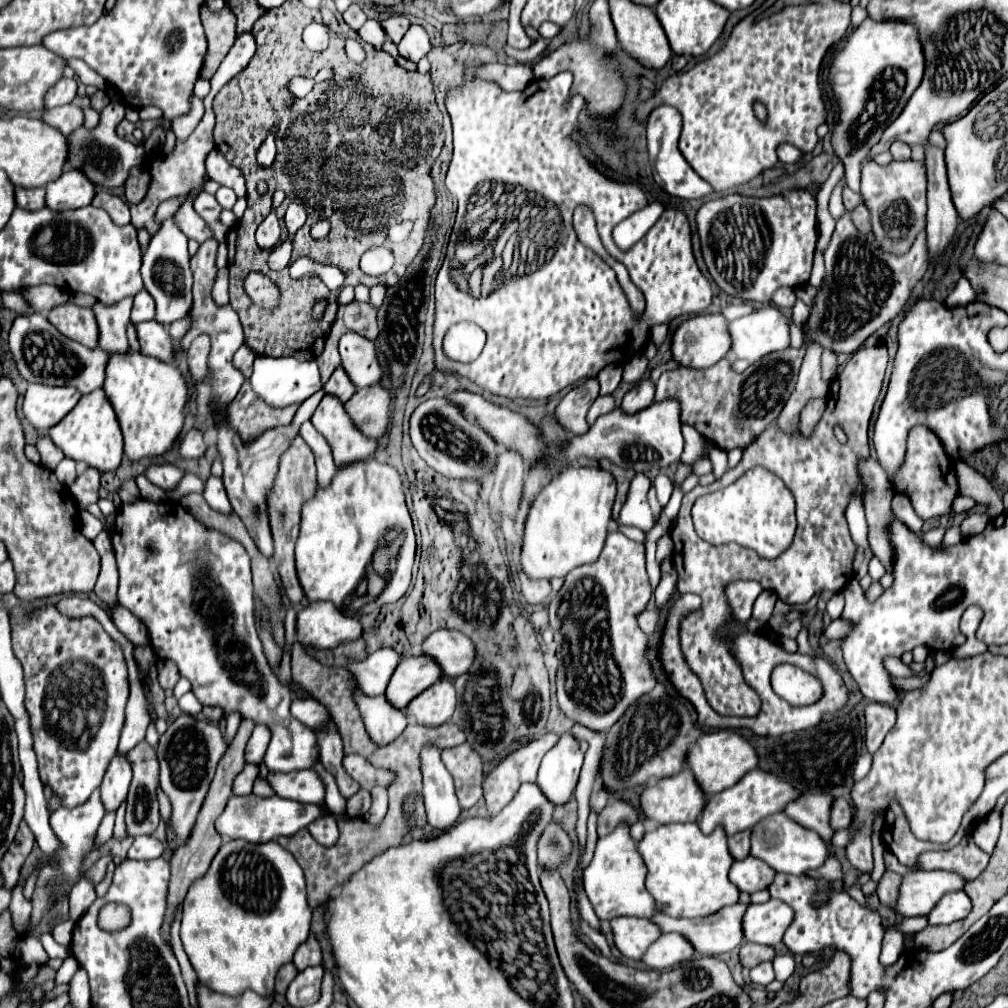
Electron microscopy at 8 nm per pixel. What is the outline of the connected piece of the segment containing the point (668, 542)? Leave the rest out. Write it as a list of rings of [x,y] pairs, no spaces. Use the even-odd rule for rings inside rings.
[[[662,535],[656,543],[656,561],[662,563],[666,557],[670,557],[674,551],[674,545],[672,545],[672,539],[670,535]]]

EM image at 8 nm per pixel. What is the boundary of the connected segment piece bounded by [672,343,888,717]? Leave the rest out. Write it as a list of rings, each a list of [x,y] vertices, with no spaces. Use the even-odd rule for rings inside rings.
[[[884,343],[860,347],[856,353],[852,353],[850,361],[838,371],[836,379],[830,383],[830,389],[840,389],[840,391],[836,397],[830,397],[832,401],[828,401],[824,417],[820,419],[810,439],[786,435],[784,431],[780,431],[776,423],[772,423],[750,447],[744,449],[742,461],[734,469],[728,469],[724,477],[710,487],[698,485],[682,499],[678,521],[676,527],[672,529],[672,539],[680,539],[682,553],[678,549],[672,559],[678,571],[678,591],[700,595],[702,609],[688,615],[682,621],[680,643],[690,669],[700,677],[704,685],[710,707],[720,715],[754,717],[760,711],[760,697],[744,681],[742,669],[740,665],[736,665],[736,657],[730,647],[734,635],[738,633],[738,623],[732,617],[732,609],[728,605],[728,599],[724,597],[724,589],[732,581],[754,579],[764,590],[778,593],[778,597],[787,604],[800,605],[808,603],[812,595],[822,591],[838,593],[852,579],[848,575],[852,575],[852,563],[858,547],[852,541],[844,513],[850,505],[850,499],[856,493],[860,497],[864,497],[866,493],[866,485],[864,479],[860,477],[858,463],[870,457],[868,425],[884,383],[886,363],[888,363],[888,351]],[[836,425],[840,425],[846,431],[848,443],[830,447],[830,431]],[[752,467],[766,467],[774,471],[786,483],[786,487],[792,491],[796,499],[798,529],[794,541],[782,555],[778,555],[772,561],[762,559],[760,555],[754,555],[752,549],[740,545],[714,547],[696,535],[694,525],[690,521],[690,509],[700,495],[712,493],[714,489],[718,489],[718,485],[728,487],[744,471]]]

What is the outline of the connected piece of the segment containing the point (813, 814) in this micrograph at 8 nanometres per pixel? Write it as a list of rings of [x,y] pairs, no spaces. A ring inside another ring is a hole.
[[[804,793],[800,799],[792,801],[784,813],[802,827],[816,831],[822,839],[832,843],[832,837],[836,833],[830,825],[832,801],[834,797],[828,793]]]

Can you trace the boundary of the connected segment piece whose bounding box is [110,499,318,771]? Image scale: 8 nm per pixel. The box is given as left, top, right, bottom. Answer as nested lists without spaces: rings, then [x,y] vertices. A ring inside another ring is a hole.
[[[140,499],[136,503],[120,505],[116,523],[110,529],[110,539],[120,573],[118,601],[148,627],[156,655],[178,665],[180,675],[192,683],[192,693],[204,705],[220,707],[224,711],[224,717],[236,711],[242,717],[248,717],[250,721],[256,721],[270,729],[272,739],[266,751],[266,767],[270,771],[296,771],[312,767],[312,763],[318,759],[314,731],[290,715],[292,691],[278,681],[276,673],[268,665],[262,641],[254,625],[254,589],[250,557],[246,549],[236,539],[224,533],[216,533],[216,529],[212,531],[198,523],[176,501],[152,503]],[[162,511],[166,513],[164,527],[160,527],[160,521],[164,521],[164,517],[158,515]],[[196,549],[198,561],[194,559]]]

